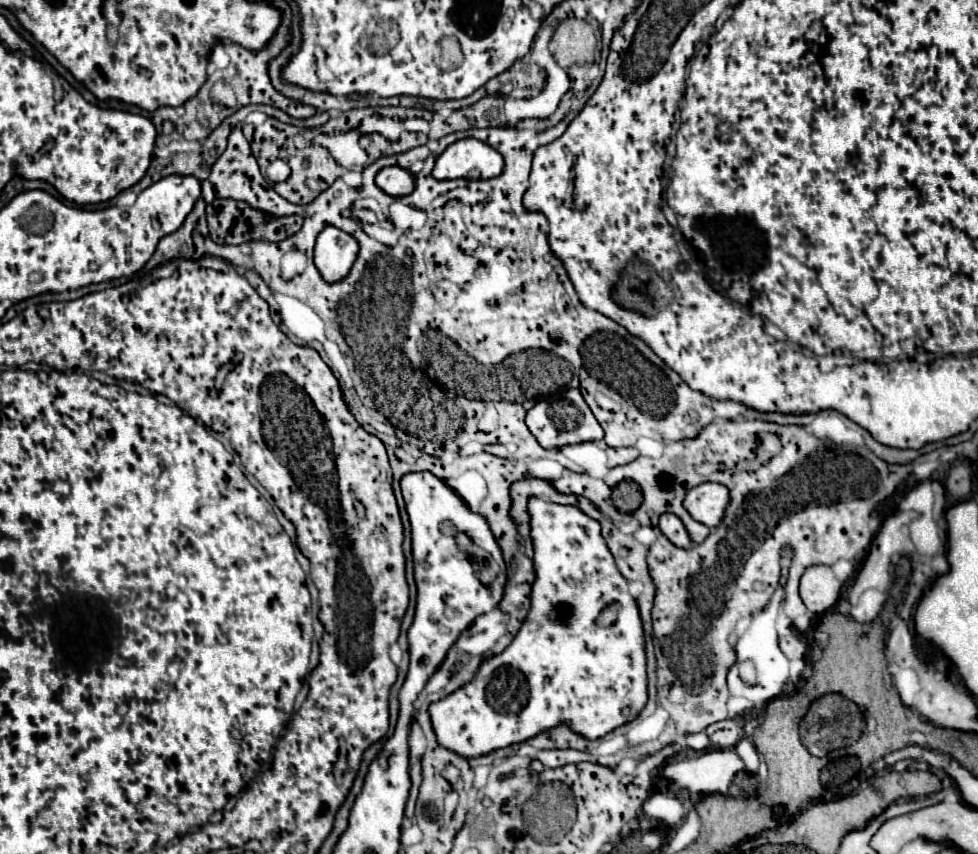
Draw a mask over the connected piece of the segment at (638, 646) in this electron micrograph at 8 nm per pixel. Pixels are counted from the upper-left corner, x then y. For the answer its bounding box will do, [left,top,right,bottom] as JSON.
[428,498,648,758]

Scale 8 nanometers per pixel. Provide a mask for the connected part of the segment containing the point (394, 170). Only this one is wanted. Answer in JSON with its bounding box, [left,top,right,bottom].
[376,166,414,196]

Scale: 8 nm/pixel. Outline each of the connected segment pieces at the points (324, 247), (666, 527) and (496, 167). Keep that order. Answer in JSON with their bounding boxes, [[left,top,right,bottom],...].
[[314,226,358,282],[660,514,690,548],[432,138,504,180]]

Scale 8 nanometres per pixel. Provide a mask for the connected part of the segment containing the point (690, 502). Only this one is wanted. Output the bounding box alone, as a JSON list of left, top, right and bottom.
[684,482,728,528]

